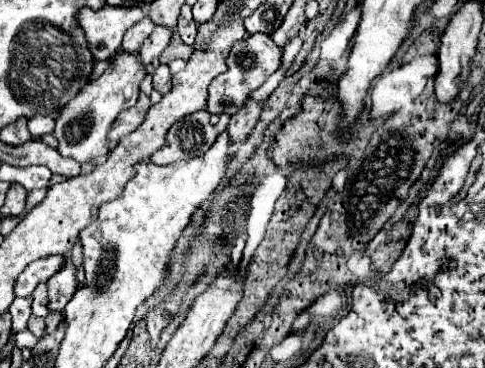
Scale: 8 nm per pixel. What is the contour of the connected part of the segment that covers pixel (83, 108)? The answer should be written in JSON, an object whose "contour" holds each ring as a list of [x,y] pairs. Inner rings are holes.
{"contour":[[[121,52],[113,60],[113,68],[107,68],[103,76],[89,82],[75,100],[71,100],[55,122],[53,136],[59,140],[57,152],[65,158],[75,158],[79,164],[97,164],[109,152],[109,130],[119,112],[135,106],[139,96],[139,84],[145,78],[147,68],[139,64],[137,54]]]}

